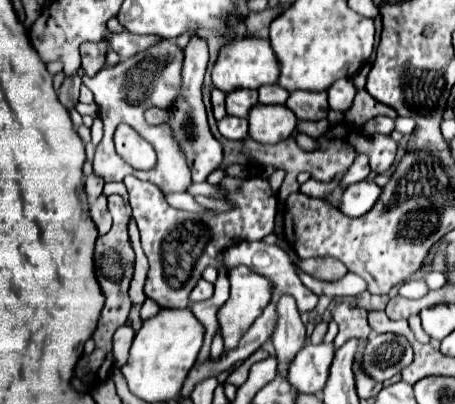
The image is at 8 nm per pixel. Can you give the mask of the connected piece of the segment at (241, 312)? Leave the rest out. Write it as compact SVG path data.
M239 264L239 266L231 268L229 270L229 282L231 282L231 296L217 312L217 320L219 320L219 326L221 326L221 336L223 336L223 342L225 342L225 352L237 348L241 336L249 330L253 320L263 312L265 304L271 298L271 284L267 280L263 280L263 276L249 270L247 266Z

